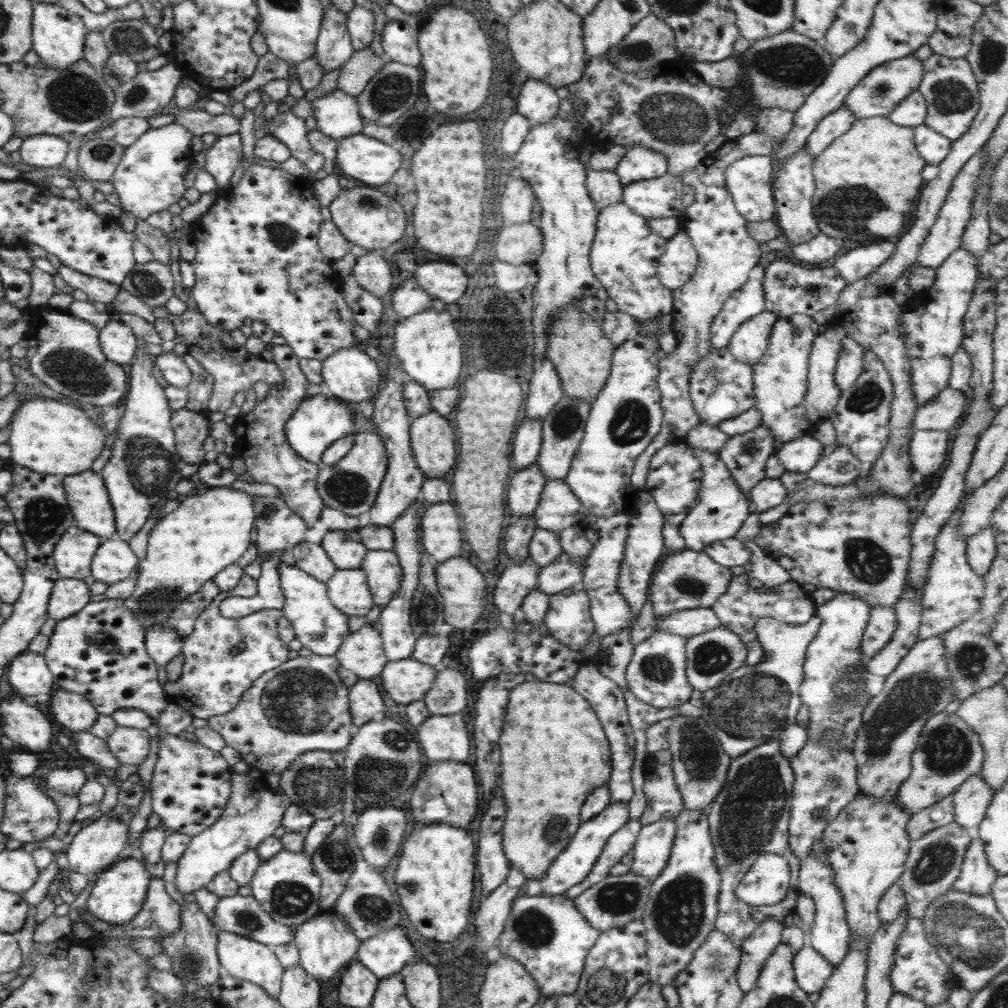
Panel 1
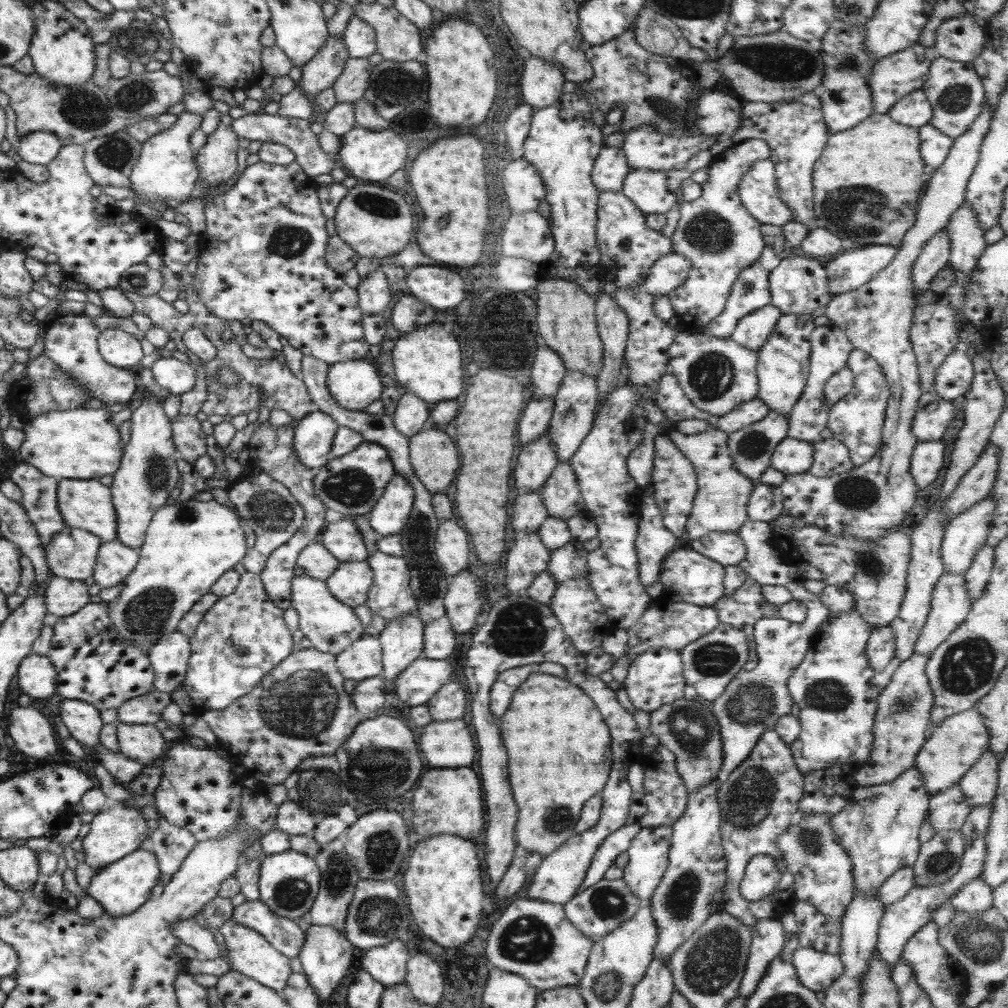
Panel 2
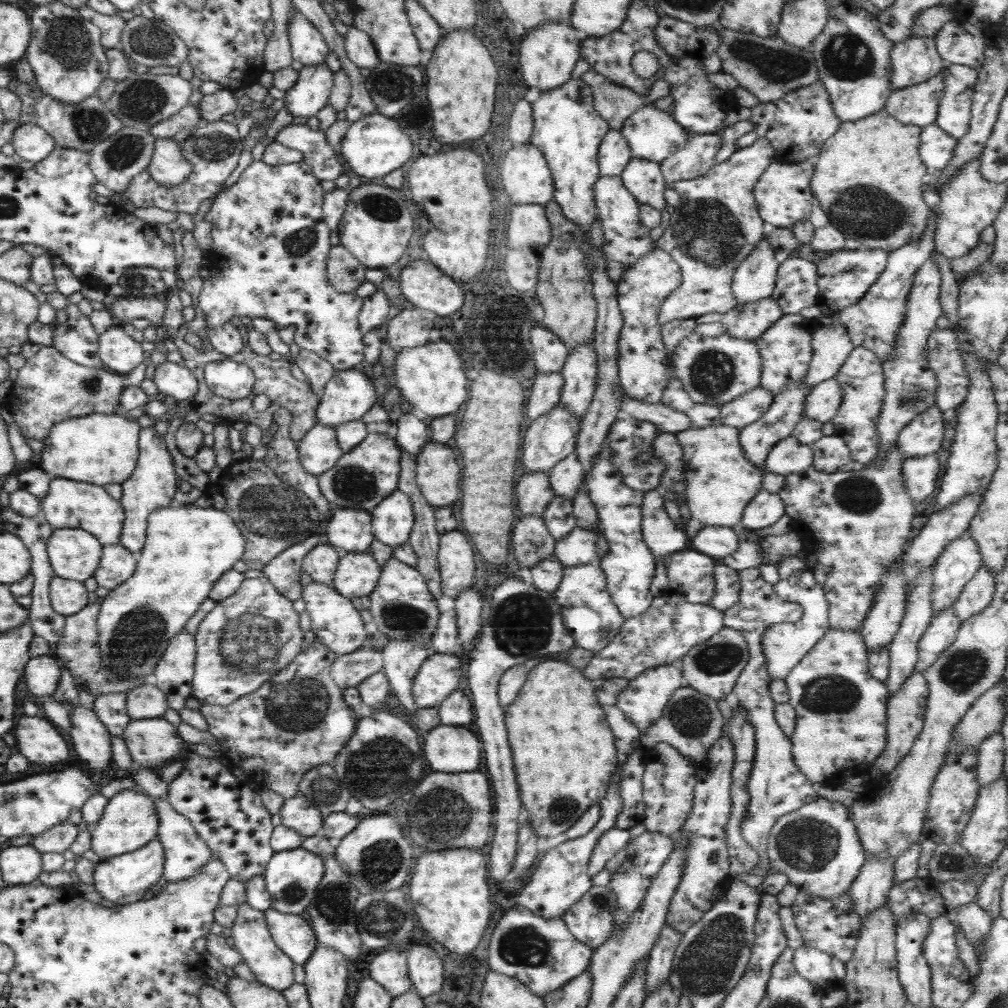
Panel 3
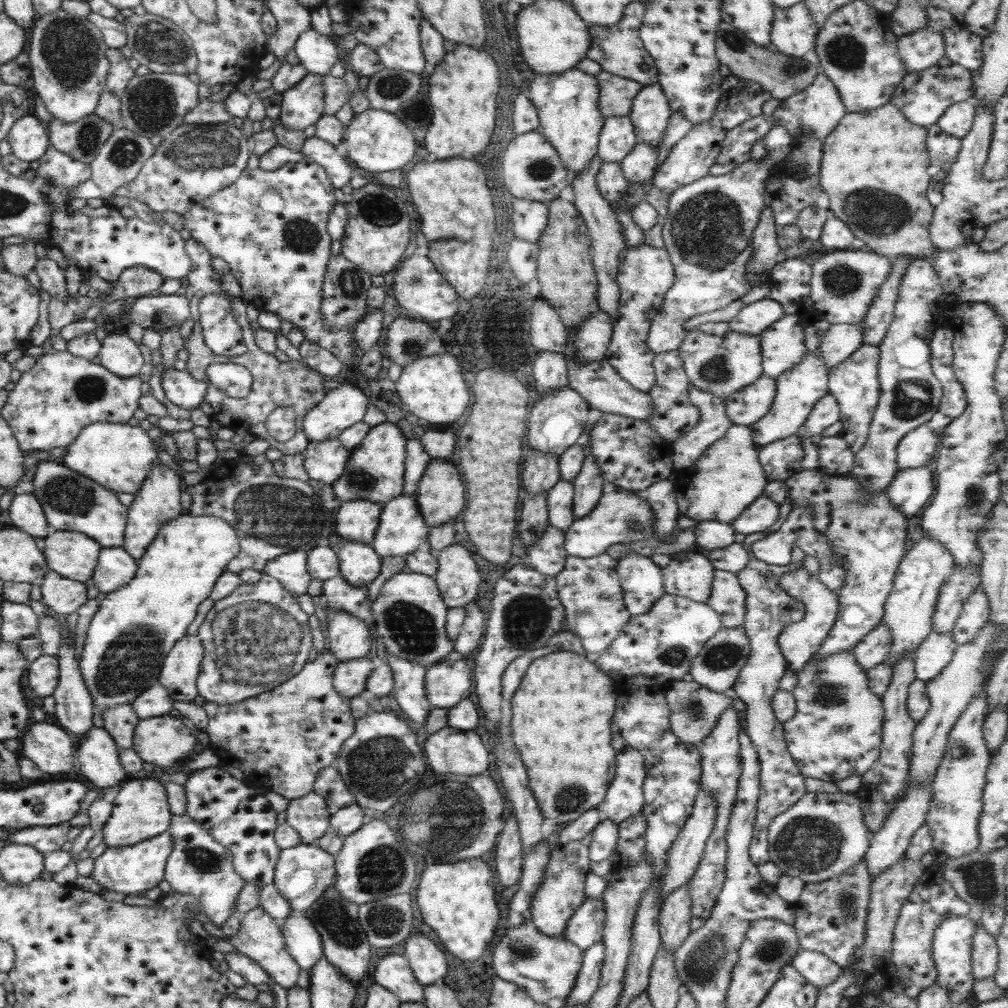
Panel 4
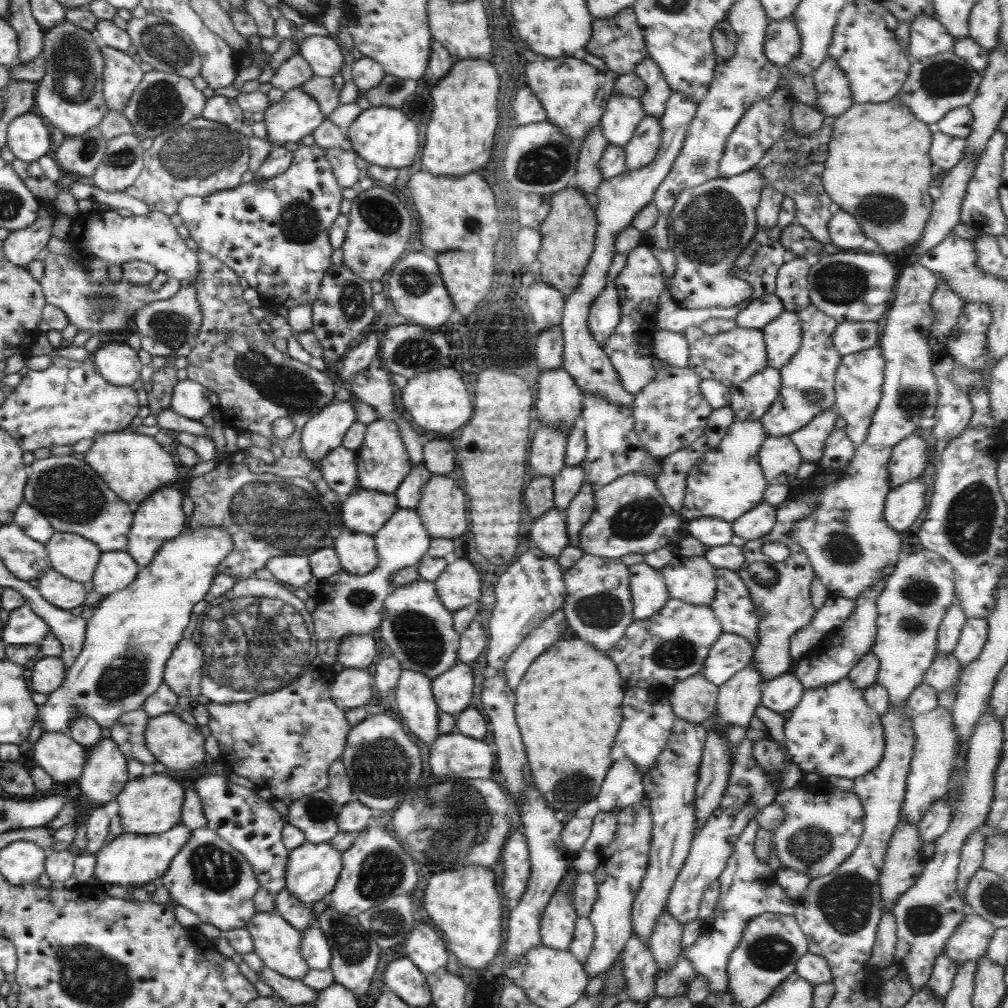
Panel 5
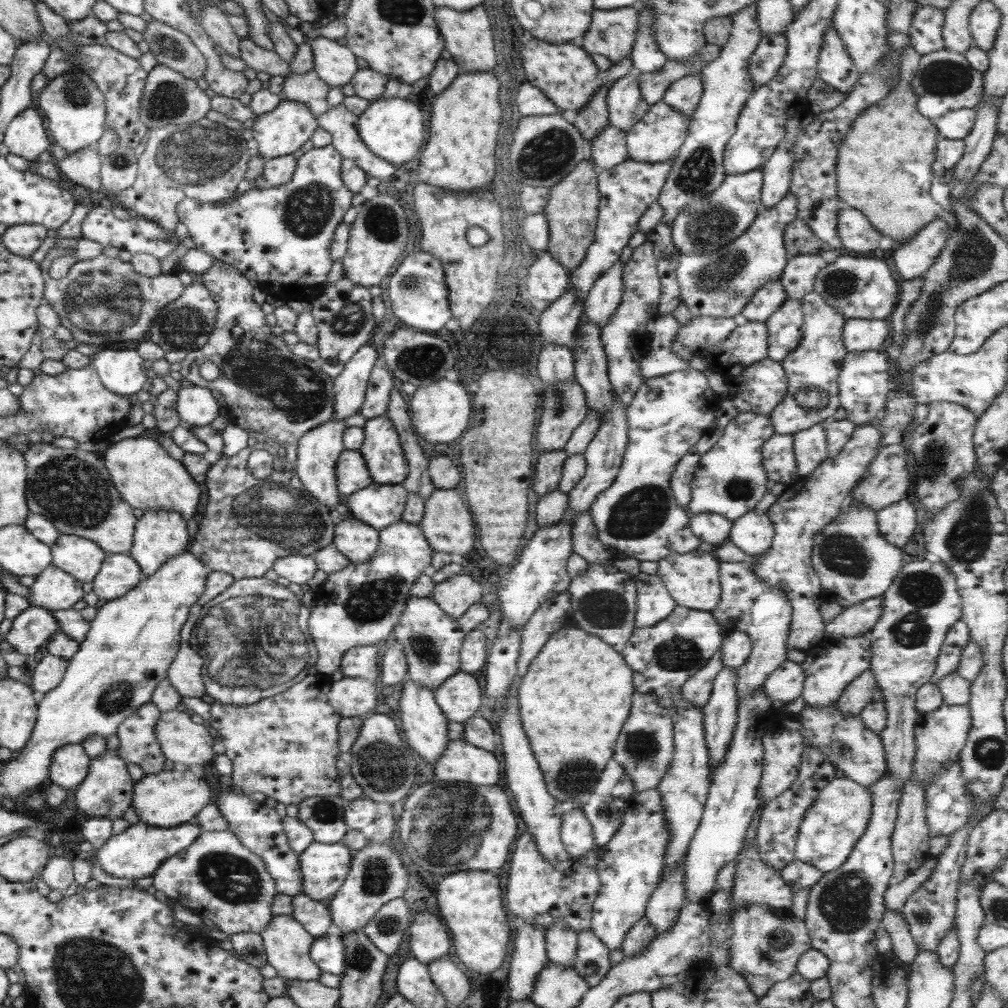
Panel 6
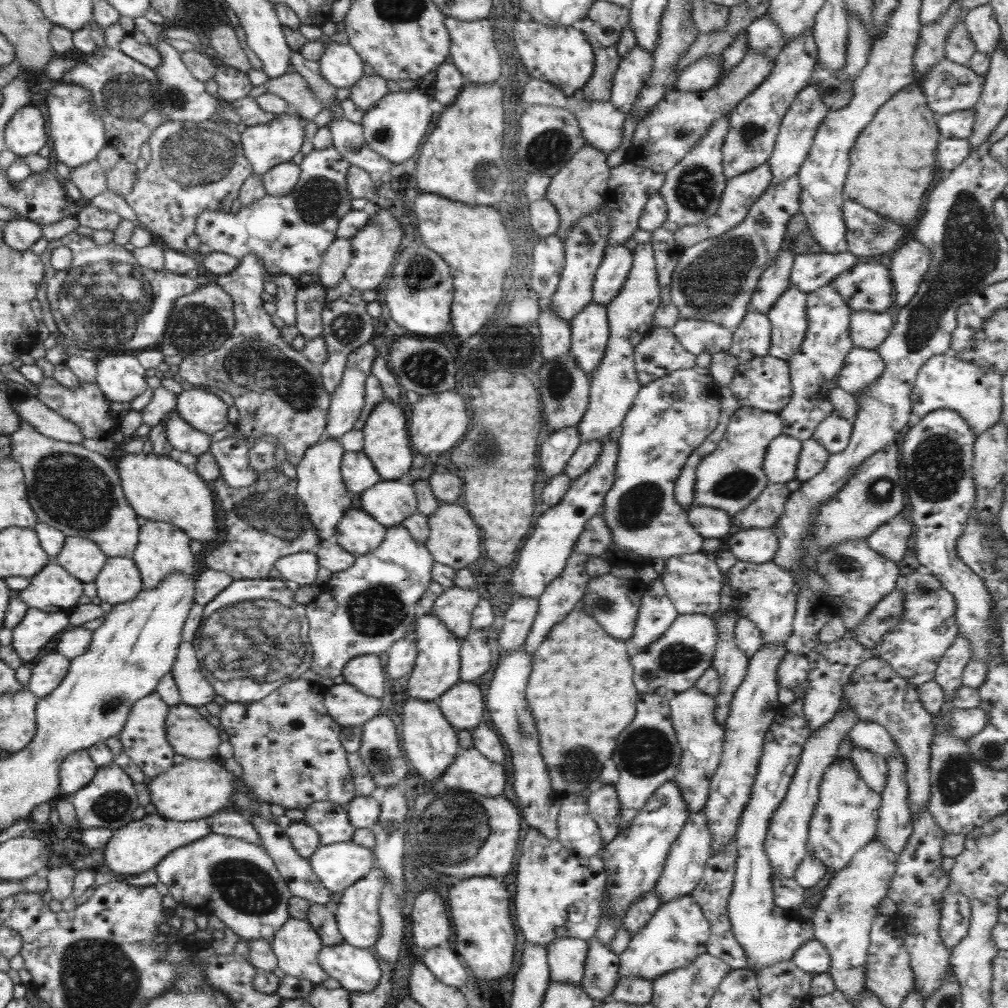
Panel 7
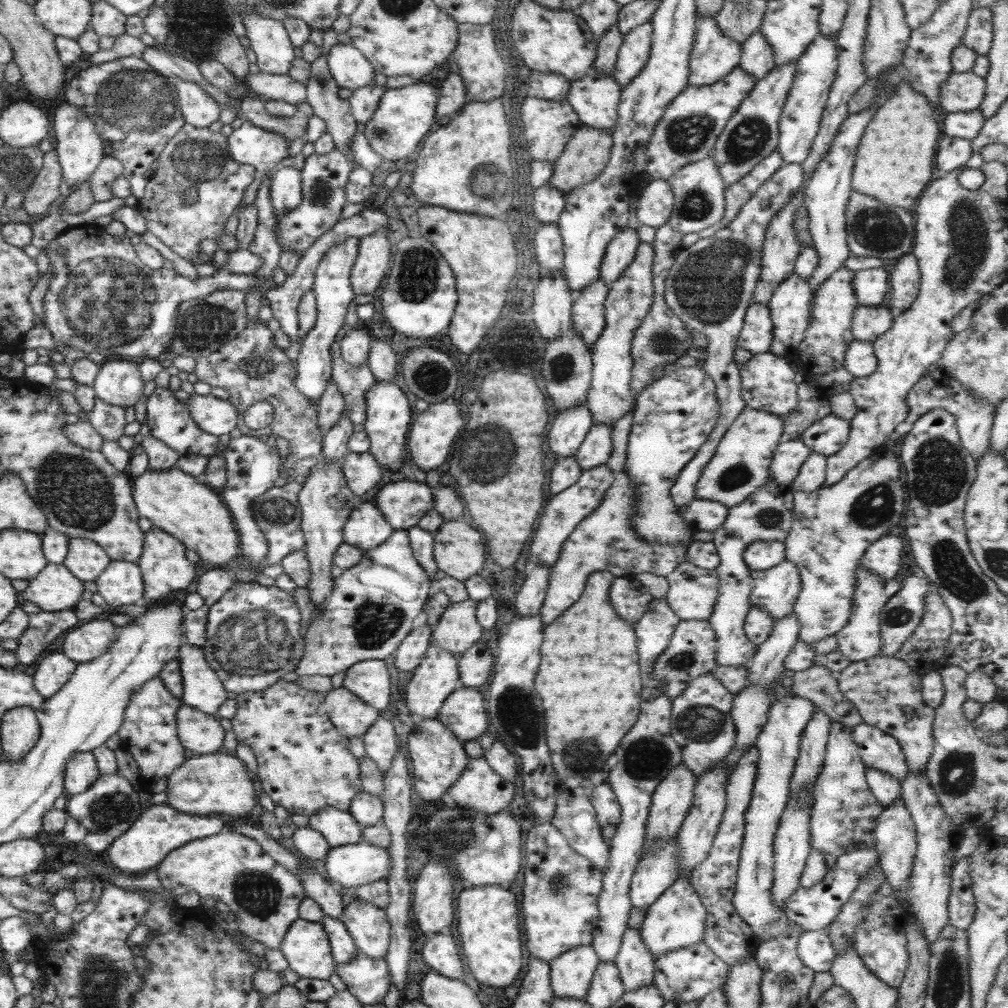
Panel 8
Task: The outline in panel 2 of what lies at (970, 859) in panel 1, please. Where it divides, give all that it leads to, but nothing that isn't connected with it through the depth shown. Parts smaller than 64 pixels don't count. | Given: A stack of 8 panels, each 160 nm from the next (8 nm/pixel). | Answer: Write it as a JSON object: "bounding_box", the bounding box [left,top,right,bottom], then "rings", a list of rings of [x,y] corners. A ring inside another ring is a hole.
{"bounding_box":[948,875,992,915],"rings":[[[979,875],[964,884],[948,901],[955,911],[975,915],[992,906],[992,889]]]}

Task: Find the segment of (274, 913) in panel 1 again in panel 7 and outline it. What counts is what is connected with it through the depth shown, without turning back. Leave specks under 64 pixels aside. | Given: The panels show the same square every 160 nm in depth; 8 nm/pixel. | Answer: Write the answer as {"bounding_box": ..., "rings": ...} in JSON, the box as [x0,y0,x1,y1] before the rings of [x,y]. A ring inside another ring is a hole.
{"bounding_box":[307,840,375,893],"rings":[[[350,840],[320,844],[307,859],[313,874],[331,893],[352,885],[375,866],[370,849]]]}

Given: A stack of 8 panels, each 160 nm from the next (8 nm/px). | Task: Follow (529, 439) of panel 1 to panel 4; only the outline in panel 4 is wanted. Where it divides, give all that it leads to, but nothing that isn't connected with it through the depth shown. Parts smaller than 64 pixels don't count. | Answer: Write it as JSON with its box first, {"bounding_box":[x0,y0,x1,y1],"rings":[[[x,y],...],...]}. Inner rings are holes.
{"bounding_box":[530,352,568,397],"rings":[[[558,352],[537,353],[532,366],[530,371],[538,397],[568,384],[566,360]]]}

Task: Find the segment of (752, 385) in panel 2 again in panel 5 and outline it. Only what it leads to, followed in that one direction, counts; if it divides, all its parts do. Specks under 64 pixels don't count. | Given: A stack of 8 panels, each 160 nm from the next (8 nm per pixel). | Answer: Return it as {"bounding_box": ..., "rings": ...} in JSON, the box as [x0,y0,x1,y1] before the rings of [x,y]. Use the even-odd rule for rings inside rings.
{"bounding_box":[681,326,767,389],"rings":[[[690,326],[681,333],[688,346],[686,366],[699,375],[700,380],[712,378],[729,389],[766,366],[767,357],[760,329],[735,327],[727,332],[708,335],[699,327]]]}

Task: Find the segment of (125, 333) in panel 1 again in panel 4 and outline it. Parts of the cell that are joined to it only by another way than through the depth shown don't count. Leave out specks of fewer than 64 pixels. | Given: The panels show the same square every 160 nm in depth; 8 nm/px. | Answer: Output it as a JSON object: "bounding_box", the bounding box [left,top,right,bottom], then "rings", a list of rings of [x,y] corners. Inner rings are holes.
{"bounding_box":[95,333,143,378],"rings":[[[107,333],[95,353],[95,362],[121,378],[137,377],[143,366],[137,345],[127,335]]]}

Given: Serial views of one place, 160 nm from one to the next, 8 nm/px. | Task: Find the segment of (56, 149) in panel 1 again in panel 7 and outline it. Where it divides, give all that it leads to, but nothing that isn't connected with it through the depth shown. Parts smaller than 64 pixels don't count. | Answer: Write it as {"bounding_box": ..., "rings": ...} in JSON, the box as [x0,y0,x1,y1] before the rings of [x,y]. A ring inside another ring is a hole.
{"bounding_box":[3,104,46,156],"rings":[[[29,104],[14,112],[3,130],[4,148],[16,156],[35,154],[46,144],[43,118],[37,107]]]}

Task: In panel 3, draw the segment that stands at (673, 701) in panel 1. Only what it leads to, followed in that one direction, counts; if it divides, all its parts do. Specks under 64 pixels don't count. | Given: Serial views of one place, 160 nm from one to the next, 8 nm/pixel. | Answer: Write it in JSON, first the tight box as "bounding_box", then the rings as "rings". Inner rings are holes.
{"bounding_box":[614,664,681,734],"rings":[[[675,664],[659,665],[644,670],[635,678],[628,680],[626,687],[617,694],[614,705],[631,719],[634,727],[637,727],[641,734],[646,731],[649,724],[654,723],[654,720],[662,715],[664,704],[667,704],[673,691],[681,687],[681,677],[681,671]]]}

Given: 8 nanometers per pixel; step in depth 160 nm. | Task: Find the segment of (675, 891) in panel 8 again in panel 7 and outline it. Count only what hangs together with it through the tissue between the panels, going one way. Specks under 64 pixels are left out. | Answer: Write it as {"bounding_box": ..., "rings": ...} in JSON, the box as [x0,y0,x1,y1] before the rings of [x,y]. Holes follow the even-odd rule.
{"bounding_box":[617,894,709,981],"rings":[[[684,894],[678,896],[669,902],[661,902],[660,905],[653,912],[652,917],[635,933],[624,952],[618,955],[619,972],[617,972],[617,979],[621,977],[639,977],[647,981],[653,981],[657,977],[665,975],[677,968],[687,967],[693,963],[695,958],[705,953],[705,944],[709,936],[709,923],[703,916],[699,905],[692,899],[691,896]]]}

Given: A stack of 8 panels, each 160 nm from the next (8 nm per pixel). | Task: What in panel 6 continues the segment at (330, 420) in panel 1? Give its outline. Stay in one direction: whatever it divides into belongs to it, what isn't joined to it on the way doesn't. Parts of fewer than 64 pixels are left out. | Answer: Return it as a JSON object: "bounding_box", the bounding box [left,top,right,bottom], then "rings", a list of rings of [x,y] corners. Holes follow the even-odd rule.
{"bounding_box":[334,449,373,495],"rings":[[[343,449],[334,466],[337,491],[341,495],[353,494],[373,483],[365,461],[358,450]]]}

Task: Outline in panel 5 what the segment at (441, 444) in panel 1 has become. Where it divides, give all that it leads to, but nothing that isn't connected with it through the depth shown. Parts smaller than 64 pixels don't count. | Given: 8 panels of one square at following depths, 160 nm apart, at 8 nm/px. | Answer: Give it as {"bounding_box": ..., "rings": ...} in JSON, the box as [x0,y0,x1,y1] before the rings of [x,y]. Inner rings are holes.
{"bounding_box":[414,476,465,539],"rings":[[[430,476],[414,511],[430,538],[457,539],[464,534],[465,496],[448,476]]]}

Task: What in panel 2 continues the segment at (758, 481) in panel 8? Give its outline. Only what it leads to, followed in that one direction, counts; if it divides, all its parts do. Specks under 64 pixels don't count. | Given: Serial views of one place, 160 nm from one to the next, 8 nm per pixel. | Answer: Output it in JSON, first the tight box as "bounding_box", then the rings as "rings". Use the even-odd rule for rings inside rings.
{"bounding_box":[665,427,755,542],"rings":[[[714,427],[693,435],[683,434],[674,428],[665,434],[695,472],[696,492],[684,528],[685,536],[690,542],[709,532],[735,533],[748,519],[746,505],[755,483],[735,469],[733,459],[727,452],[726,434],[727,432]]]}

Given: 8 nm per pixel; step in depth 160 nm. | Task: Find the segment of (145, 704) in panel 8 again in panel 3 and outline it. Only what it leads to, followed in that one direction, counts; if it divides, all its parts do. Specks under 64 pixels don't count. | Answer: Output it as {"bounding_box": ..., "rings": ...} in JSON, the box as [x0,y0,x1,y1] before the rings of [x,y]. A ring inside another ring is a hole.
{"bounding_box":[92,692,131,738],"rings":[[[112,692],[97,696],[93,701],[92,711],[110,736],[122,738],[123,729],[131,719],[125,712],[125,699],[125,692]]]}

